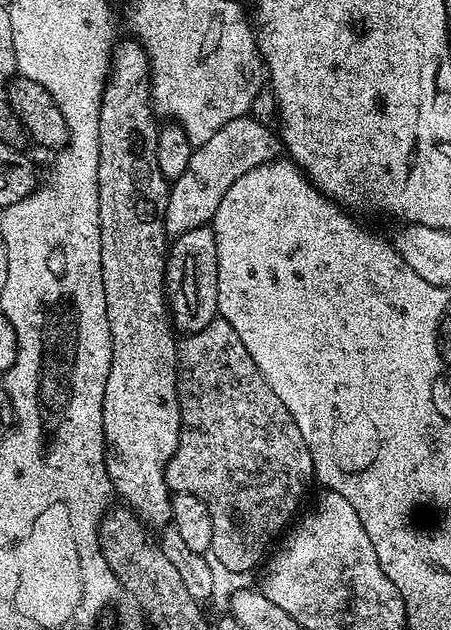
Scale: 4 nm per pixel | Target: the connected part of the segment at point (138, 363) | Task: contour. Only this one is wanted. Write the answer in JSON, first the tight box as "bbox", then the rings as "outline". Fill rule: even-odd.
{"bbox":[98,39,180,525],"outline":[[[121,39],[117,43],[112,54],[112,70],[108,77],[108,84],[102,94],[102,106],[100,107],[100,122],[98,124],[98,186],[100,187],[98,200],[100,210],[100,245],[102,246],[102,278],[104,279],[104,297],[106,298],[106,318],[112,335],[112,365],[110,374],[106,378],[106,390],[102,398],[102,430],[104,431],[104,461],[108,477],[112,483],[115,495],[121,496],[123,503],[131,508],[145,525],[169,523],[172,515],[172,496],[168,490],[168,483],[164,475],[170,458],[175,454],[176,447],[180,441],[180,403],[176,393],[176,349],[178,347],[177,337],[174,335],[174,325],[170,319],[168,301],[166,299],[166,285],[164,283],[164,265],[170,237],[164,230],[164,215],[169,194],[170,181],[158,170],[158,120],[154,115],[154,109],[150,103],[150,69],[148,67],[148,55],[144,48],[133,39]]]}

